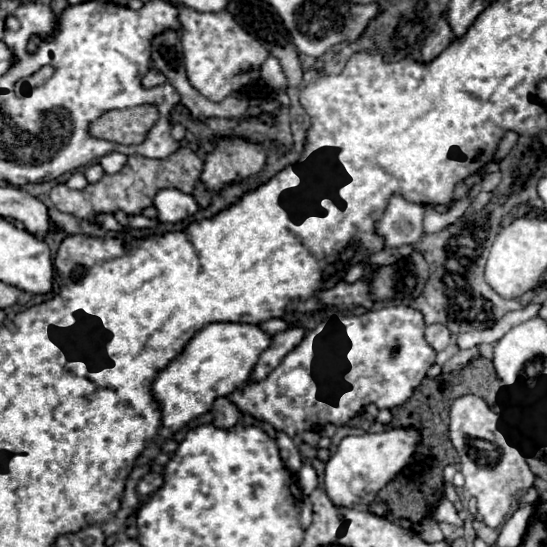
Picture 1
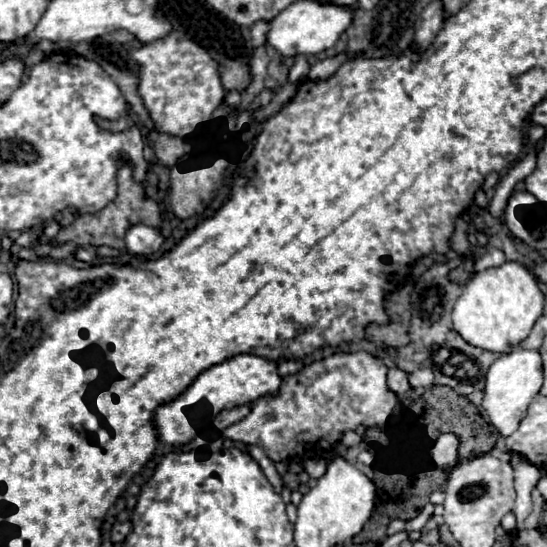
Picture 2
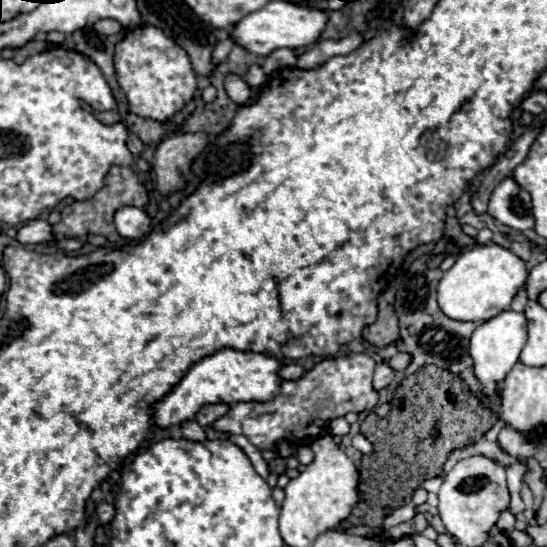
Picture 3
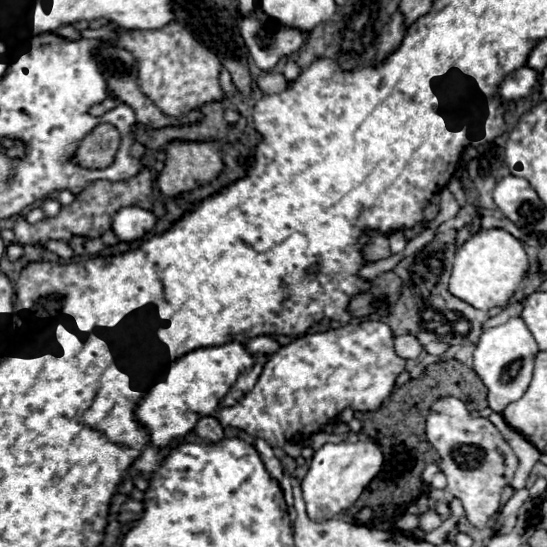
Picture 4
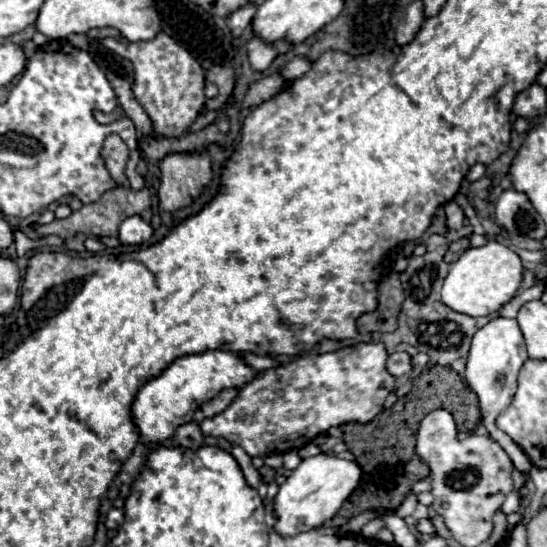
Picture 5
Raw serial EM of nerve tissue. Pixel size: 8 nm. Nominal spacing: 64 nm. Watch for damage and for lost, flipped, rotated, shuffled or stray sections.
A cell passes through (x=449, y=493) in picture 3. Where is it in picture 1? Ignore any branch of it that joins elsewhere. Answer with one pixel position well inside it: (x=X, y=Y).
(x=495, y=468)

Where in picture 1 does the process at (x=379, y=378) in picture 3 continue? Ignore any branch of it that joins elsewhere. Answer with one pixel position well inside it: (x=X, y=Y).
(x=438, y=335)

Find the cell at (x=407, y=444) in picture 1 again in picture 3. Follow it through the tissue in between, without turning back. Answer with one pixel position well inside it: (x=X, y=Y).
(x=316, y=500)

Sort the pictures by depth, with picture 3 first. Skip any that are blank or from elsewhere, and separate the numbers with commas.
3, 2, 5, 4, 1

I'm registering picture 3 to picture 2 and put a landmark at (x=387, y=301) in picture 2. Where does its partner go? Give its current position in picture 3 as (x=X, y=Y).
(x=377, y=293)

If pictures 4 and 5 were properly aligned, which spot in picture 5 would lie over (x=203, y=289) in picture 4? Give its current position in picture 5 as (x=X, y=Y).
(x=192, y=301)

